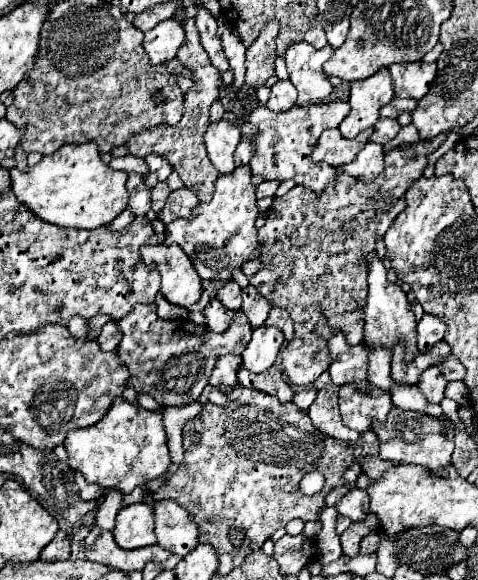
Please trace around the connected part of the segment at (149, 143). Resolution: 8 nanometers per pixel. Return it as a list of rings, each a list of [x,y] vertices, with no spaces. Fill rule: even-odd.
[[[185,19],[185,41],[183,41],[183,47],[179,47],[177,59],[179,59],[181,67],[191,71],[191,79],[193,79],[193,87],[185,93],[183,119],[175,127],[153,127],[151,131],[133,135],[125,145],[127,145],[129,155],[135,155],[135,157],[147,157],[151,153],[165,157],[171,163],[171,167],[179,173],[185,187],[193,189],[197,193],[199,201],[209,201],[213,197],[213,187],[215,187],[215,179],[219,177],[219,171],[215,171],[213,163],[209,161],[209,155],[207,155],[207,149],[203,143],[203,135],[209,127],[209,107],[219,97],[221,75],[209,63],[209,57],[199,41],[199,33],[197,33],[193,19]]]

